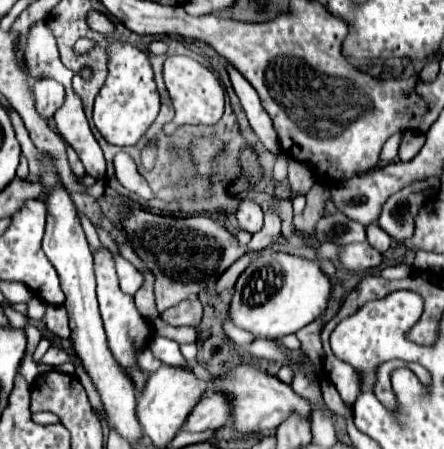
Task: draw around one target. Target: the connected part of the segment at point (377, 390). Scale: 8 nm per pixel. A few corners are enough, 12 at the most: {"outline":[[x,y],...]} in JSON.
{"outline":[[400,360],[378,367],[373,391],[387,408],[395,408],[391,373],[407,367]]}

